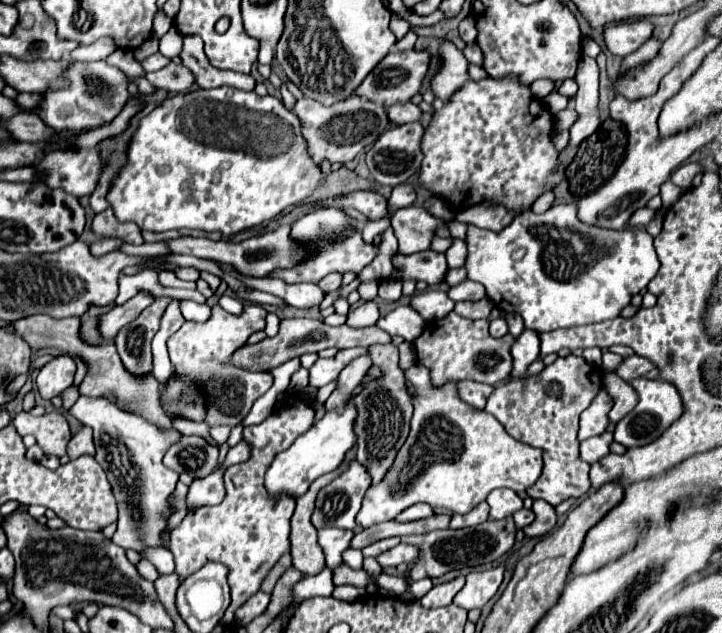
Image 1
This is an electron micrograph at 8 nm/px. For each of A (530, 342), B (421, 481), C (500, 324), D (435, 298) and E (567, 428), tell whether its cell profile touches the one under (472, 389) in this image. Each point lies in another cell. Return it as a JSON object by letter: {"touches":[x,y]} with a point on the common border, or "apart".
{"A":"apart","B":{"touches":[464,401]},"C":"apart","D":"apart","E":{"touches":[488,397]}}

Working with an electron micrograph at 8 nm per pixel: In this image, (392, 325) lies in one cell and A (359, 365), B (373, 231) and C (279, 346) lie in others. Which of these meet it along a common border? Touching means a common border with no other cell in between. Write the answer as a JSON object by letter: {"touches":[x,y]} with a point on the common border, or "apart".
{"A":"apart","B":"apart","C":{"touches":[384,330]}}

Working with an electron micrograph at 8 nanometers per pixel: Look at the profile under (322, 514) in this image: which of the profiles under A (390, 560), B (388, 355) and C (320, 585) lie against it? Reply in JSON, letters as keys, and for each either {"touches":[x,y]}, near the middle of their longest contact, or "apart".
{"A":"apart","B":{"touches":[366,469]},"C":"apart"}

